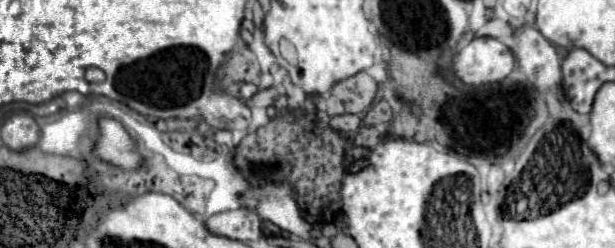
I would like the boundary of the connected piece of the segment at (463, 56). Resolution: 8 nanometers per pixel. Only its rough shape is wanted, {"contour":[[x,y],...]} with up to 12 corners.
{"contour":[[480,36],[454,58],[466,84],[506,78],[516,66],[498,38]]}

